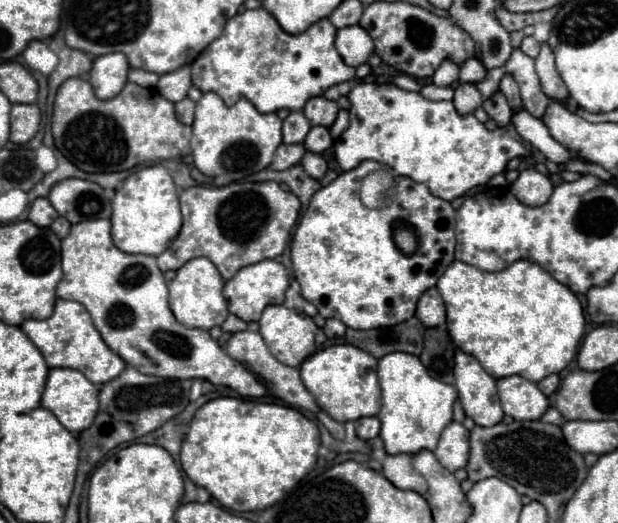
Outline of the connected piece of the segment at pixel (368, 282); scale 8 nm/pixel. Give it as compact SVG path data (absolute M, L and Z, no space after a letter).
M366 160L320 188L295 227L289 246L293 277L302 286L302 296L318 308L320 316L338 318L354 330L384 328L410 320L418 298L436 286L438 278L454 262L456 212L450 202L434 196L426 184L400 178L398 198L384 210L370 210L360 202L362 178L380 168L382 164Z

